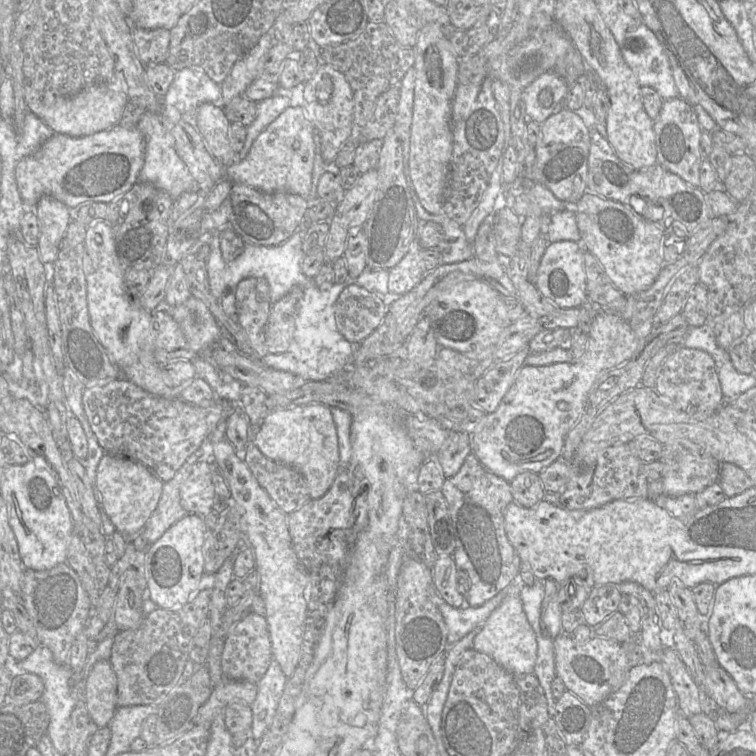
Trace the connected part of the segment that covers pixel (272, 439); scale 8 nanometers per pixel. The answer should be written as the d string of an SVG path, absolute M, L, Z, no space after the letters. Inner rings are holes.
M322 404L270 410L252 441L267 458L298 471L307 483L311 499L325 495L340 470L336 425L330 407Z

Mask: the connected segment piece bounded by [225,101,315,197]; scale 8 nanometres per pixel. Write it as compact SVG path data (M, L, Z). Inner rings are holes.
M299 104L286 108L254 141L244 160L225 168L232 183L241 183L265 193L291 192L308 197L315 156L314 127Z

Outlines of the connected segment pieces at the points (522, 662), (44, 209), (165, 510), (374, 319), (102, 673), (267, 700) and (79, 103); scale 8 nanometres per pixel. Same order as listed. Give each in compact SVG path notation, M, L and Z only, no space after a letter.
M517 575L508 586L508 594L483 623L472 645L474 650L487 654L497 664L515 674L533 673L537 657L536 636L523 611L520 599L520 590L523 586L523 581Z
M49 195L42 196L33 209L40 229L36 245L40 259L43 263L54 262L73 211Z
M200 447L187 458L174 477L163 484L158 505L142 530L142 534L149 545L156 542L172 525L187 515L181 505L180 487L190 474L192 466L198 461L205 460L213 462L213 456L207 455L205 450Z
M357 285L347 286L335 304L338 330L354 345L369 337L380 326L386 313L383 297Z
M108 660L97 661L83 680L83 699L91 719L99 727L107 727L112 721L117 709L117 677Z
M272 659L263 677L256 682L257 695L251 704L251 731L255 740L260 740L272 722L287 679L277 660Z
M114 75L104 83L91 85L73 96L59 99L45 112L42 120L55 133L71 137L91 135L119 124L128 102L129 98L121 78Z

